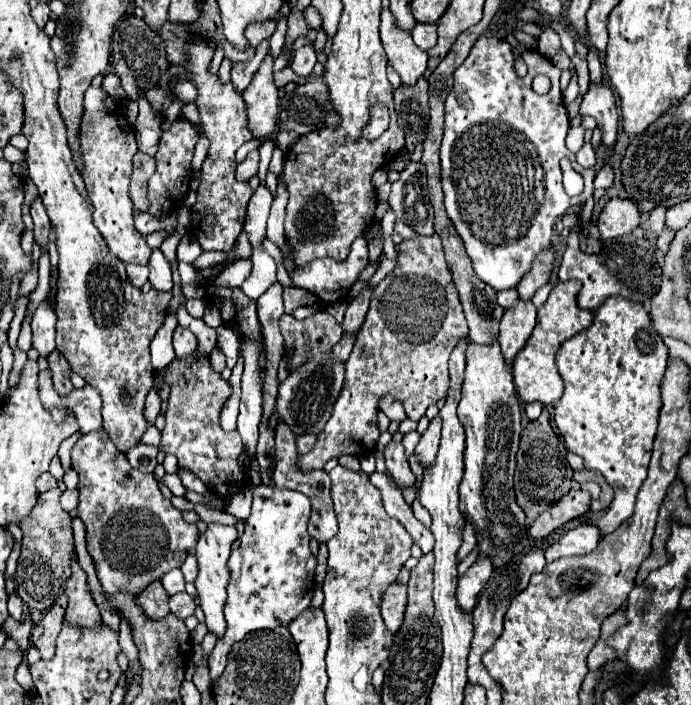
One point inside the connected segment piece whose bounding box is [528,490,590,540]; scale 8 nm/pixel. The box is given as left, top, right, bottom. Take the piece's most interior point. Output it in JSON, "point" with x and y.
{"point":[575,503]}

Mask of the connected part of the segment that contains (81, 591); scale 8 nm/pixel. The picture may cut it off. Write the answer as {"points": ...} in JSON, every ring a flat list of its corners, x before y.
{"points":[[76,552,72,554,72,576,66,580,66,590,64,594,68,596,68,610,66,610,66,620,70,624,100,624,100,612,92,600,86,572,78,566]]}

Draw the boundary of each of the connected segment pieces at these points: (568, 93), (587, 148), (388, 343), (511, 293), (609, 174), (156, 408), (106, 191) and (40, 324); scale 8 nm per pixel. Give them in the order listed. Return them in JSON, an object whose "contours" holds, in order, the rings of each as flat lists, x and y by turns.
{"contours":[[[570,66,570,74,572,74,572,78,570,78,570,84,568,84,568,88,564,90,564,104,570,104,570,102,574,102,576,100,576,96,578,96,578,76,576,76,576,70,574,70,574,66]],[[586,142,586,144,582,146,582,150,576,154,576,160,578,160,578,164,580,164,582,168,592,168,592,166,596,164,596,156,594,156,594,150,592,150,590,142]],[[432,234,404,240,392,278,386,276,372,292,370,310,358,332,354,350,346,360,344,388,330,422,326,422,324,430,318,434,314,448,298,456,300,472,322,470,330,458,340,458,342,454,362,456,374,452,380,436,376,426,378,400,384,394,396,396,404,404,408,418,418,422,430,404,446,398,450,386,448,358,466,336,468,324,444,262,440,236]],[[516,288,500,290,500,292,496,292,496,300,498,300,498,304,500,304,502,308,510,308,510,306,518,300,518,292,516,292]],[[608,164,602,166,602,170,596,174,596,180,594,180,594,188,610,188,612,186,612,180,614,180,614,172]],[[152,388,152,392,150,392,148,398,146,398,144,418,146,418,146,422,154,424,154,420,156,420,158,414,160,414,160,400,158,400,158,394,156,394,156,388]],[[90,86,84,94,84,116,82,116,82,124,80,124,80,146,82,146,82,178,86,184,86,192,92,200,94,206,94,226,98,228,98,232,102,234,102,238,106,240,110,252,120,258,124,264,140,264,140,266,148,266,148,258,152,254,152,248,146,244,146,238,134,228,134,210,132,210,132,202,130,202,130,194,128,194,128,186,130,186,130,176,132,176,132,158,138,152,136,148,136,136,132,126,126,122,126,118,122,118,122,106,118,104,116,98,112,98,110,94,106,94,102,88,94,88]],[[50,294,44,298,44,302,36,308,34,318,32,318,32,344,40,352,40,356,48,356,54,352,54,330,56,326,56,314,50,306]]]}

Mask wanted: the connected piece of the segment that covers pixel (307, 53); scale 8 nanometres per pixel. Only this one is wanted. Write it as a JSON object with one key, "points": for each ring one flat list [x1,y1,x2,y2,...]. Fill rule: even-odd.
{"points":[[302,46,294,54,294,62,290,68,298,74,298,78,308,78,312,74,312,68,316,64,316,52,312,46]]}

